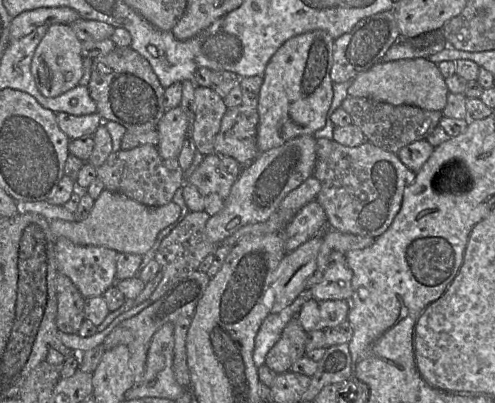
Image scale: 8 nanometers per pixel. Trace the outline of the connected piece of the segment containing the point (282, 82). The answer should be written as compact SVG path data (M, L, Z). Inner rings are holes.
M313 30L288 39L272 56L263 74L256 109L260 153L281 146L292 138L314 135L325 126L333 99L330 76L333 50L334 38L326 31Z

